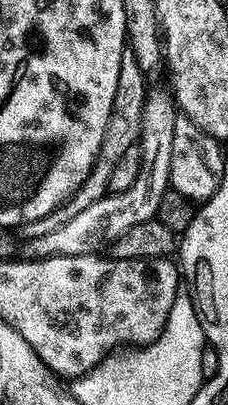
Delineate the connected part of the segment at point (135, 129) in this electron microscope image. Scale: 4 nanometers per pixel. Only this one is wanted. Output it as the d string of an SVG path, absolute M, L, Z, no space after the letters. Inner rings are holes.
M127 48L122 52L120 80L116 88L116 100L112 104L112 116L108 122L106 135L102 141L98 158L94 162L92 172L77 193L71 196L66 203L56 207L52 212L48 212L48 216L44 216L40 220L32 220L28 224L21 226L22 234L31 234L30 238L34 240L46 237L48 232L56 232L56 228L60 228L60 224L68 224L68 220L72 220L72 216L76 216L76 212L84 212L84 208L89 208L90 205L96 204L96 200L100 200L108 193L112 168L116 168L116 163L120 161L120 156L124 156L124 152L128 152L128 148L132 148L141 139L142 113L144 112L147 93L147 74L141 70L132 50Z

